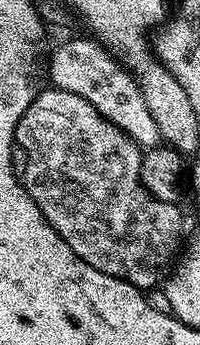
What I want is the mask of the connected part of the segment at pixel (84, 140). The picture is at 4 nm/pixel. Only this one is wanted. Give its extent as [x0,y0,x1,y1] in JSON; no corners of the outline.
[16,89,183,291]

